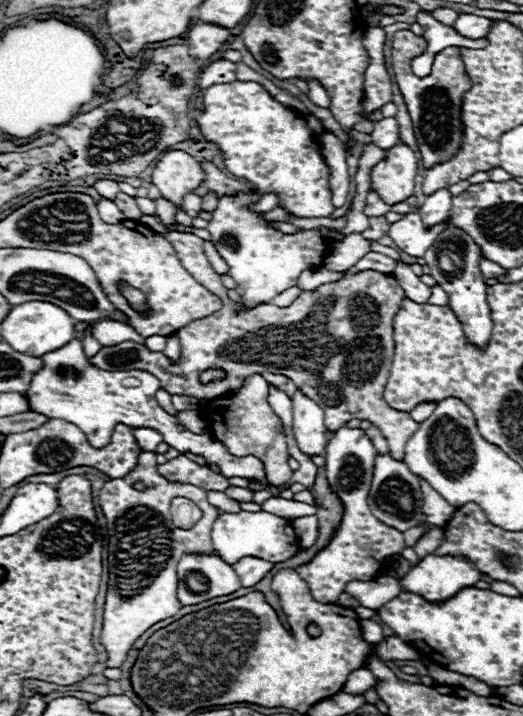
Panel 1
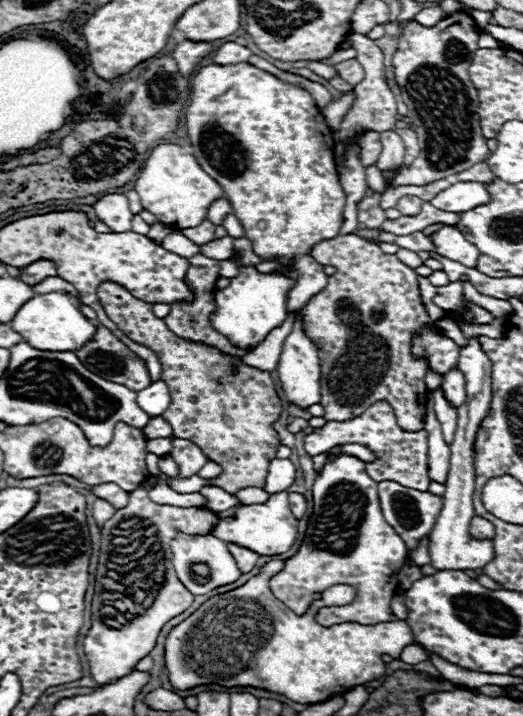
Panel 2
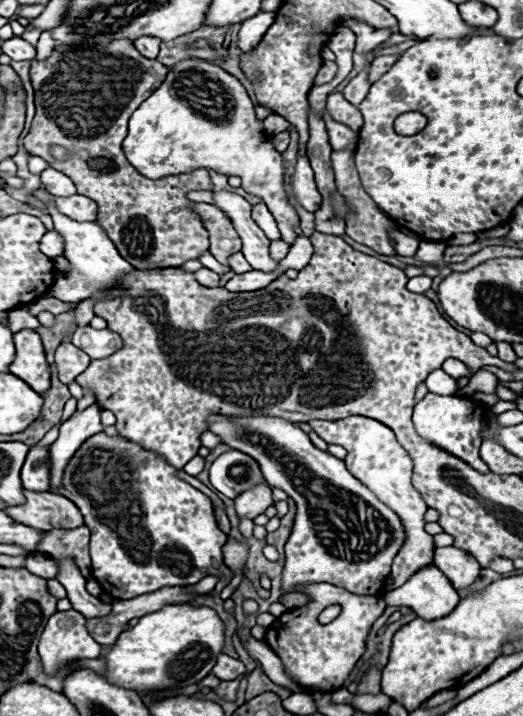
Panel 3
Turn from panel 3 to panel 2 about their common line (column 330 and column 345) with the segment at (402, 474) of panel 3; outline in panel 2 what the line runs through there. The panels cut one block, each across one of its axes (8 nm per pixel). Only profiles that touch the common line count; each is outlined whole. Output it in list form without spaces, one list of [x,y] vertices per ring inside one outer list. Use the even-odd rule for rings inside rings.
[[[376,402],[366,412],[344,422],[326,422],[322,428],[314,428],[304,438],[304,450],[310,456],[318,456],[328,452],[340,444],[362,444],[376,456],[374,462],[366,462],[366,472],[376,480],[394,480],[406,488],[414,488],[420,492],[428,492],[430,476],[428,476],[428,434],[425,430],[418,432],[402,431],[397,425],[394,410],[388,402]]]

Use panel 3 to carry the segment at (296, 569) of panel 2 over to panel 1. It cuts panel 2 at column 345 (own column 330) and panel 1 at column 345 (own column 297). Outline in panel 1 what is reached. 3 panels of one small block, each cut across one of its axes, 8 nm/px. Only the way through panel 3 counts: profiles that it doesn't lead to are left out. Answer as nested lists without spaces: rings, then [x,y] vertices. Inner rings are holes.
[[[338,428],[326,446],[326,476],[332,490],[344,502],[346,512],[332,542],[310,562],[296,572],[308,582],[316,602],[338,604],[338,596],[352,580],[372,580],[384,566],[386,556],[400,554],[404,538],[398,530],[376,520],[368,508],[368,488],[372,482],[376,448],[360,428]]]

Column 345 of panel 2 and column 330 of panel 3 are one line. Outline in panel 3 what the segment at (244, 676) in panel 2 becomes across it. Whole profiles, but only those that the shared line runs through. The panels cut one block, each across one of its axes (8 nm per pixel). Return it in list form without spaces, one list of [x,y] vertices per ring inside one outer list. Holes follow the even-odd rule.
[[[326,582],[306,586],[304,594],[310,596],[310,602],[302,608],[292,608],[284,612],[266,630],[266,642],[282,660],[284,672],[290,674],[292,680],[310,690],[328,694],[342,687],[346,678],[350,676],[352,666],[366,650],[366,638],[370,634],[372,624],[380,618],[380,612],[384,612],[386,604],[384,598],[358,596]],[[333,604],[342,606],[342,614],[330,624],[320,624],[318,614]],[[286,616],[292,616],[292,620],[286,622]]]

